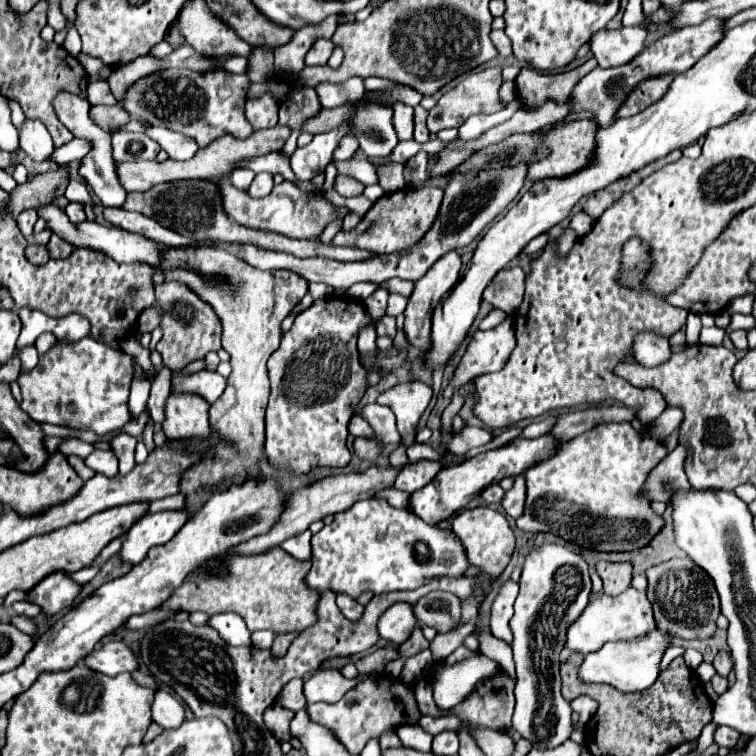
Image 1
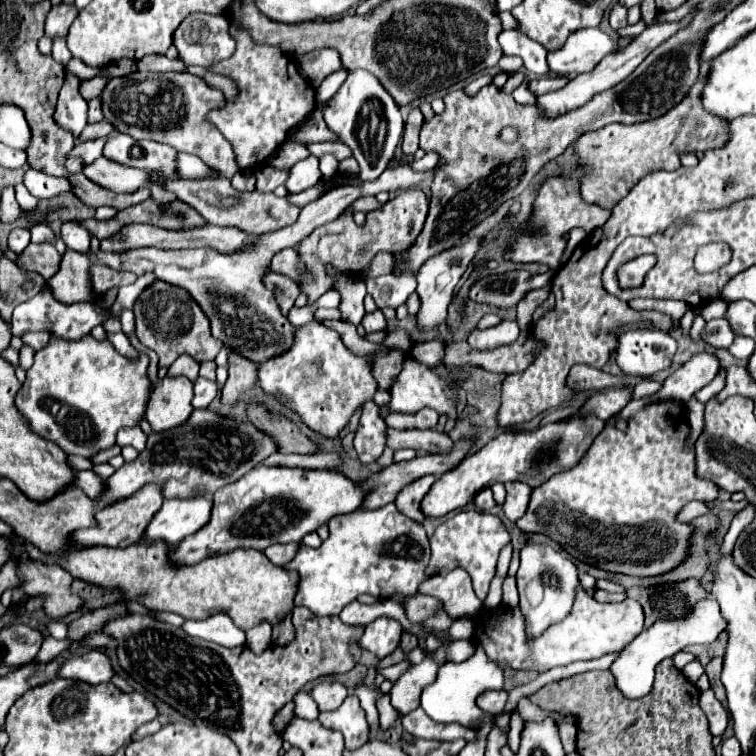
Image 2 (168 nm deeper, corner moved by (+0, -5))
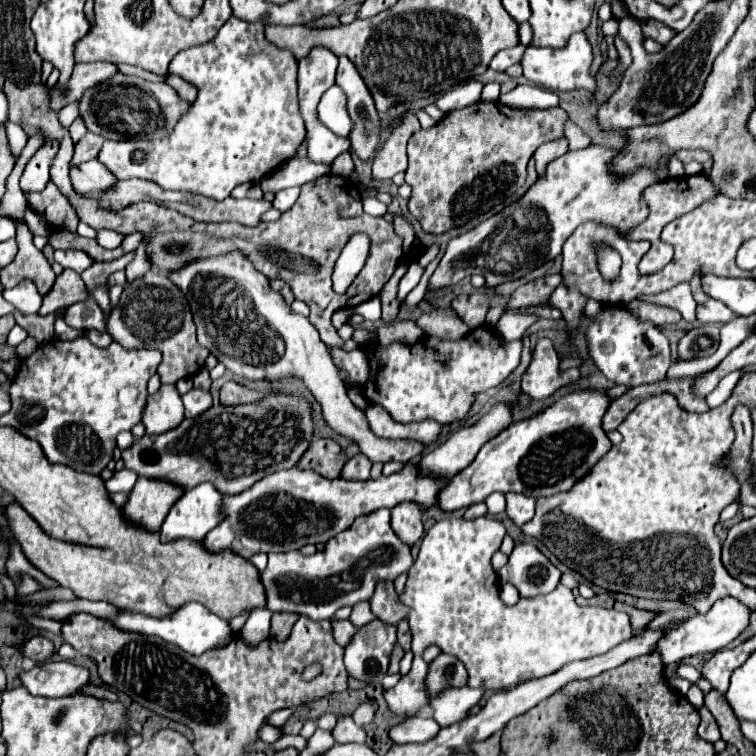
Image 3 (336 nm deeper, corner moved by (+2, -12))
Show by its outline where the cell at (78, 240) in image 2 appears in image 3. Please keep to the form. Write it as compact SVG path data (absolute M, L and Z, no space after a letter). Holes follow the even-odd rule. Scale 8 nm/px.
M55 250L55 262L77 274L85 272L93 264L93 260L81 250Z

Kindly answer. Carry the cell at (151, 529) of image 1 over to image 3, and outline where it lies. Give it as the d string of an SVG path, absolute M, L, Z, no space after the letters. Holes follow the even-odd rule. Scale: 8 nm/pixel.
M203 482L191 490L185 490L185 494L173 504L161 526L161 542L177 538L203 542L207 532L223 518L223 496L217 494L213 484Z

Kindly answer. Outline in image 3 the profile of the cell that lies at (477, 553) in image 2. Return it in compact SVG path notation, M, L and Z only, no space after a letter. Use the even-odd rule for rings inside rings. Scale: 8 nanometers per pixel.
M487 516L477 520L451 518L433 524L421 542L419 556L407 572L405 590L399 594L401 604L409 608L407 620L413 632L413 654L421 656L427 646L437 646L441 652L459 658L467 672L469 688L505 690L525 680L541 678L557 672L563 664L585 660L609 652L617 644L631 638L631 624L625 612L615 612L597 606L577 606L575 596L567 586L557 586L553 592L519 600L515 606L505 606L499 598L497 573L492 568L491 556L499 550L505 536L505 526Z

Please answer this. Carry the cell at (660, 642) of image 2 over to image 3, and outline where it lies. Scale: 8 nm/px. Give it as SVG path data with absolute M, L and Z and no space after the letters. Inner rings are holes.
M721 598L713 604L713 608L707 614L693 616L685 624L681 624L677 630L669 632L661 640L661 644L657 644L657 652L661 652L661 658L665 664L679 662L693 654L717 652L717 650L725 648L727 644L731 644L749 626L749 616L751 616L751 610L745 608L741 602L737 602L733 598Z

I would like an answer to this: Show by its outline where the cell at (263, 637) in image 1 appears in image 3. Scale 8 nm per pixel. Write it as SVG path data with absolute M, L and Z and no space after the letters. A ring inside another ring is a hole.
M255 608L249 614L249 620L245 622L245 626L241 628L241 636L245 638L245 642L249 646L259 644L261 640L269 638L269 624L271 624L271 614L267 608Z

